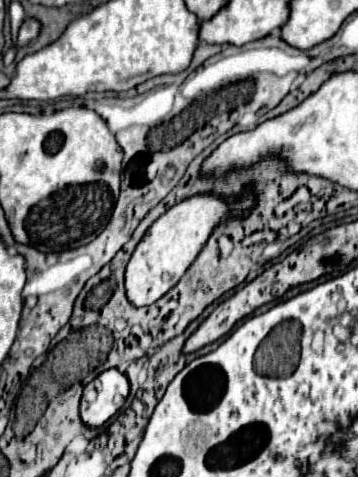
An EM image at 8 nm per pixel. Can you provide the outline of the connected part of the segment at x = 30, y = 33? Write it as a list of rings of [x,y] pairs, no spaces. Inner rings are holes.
[[[26,17],[26,21],[20,27],[20,33],[18,33],[18,45],[24,47],[26,43],[30,43],[36,37],[38,29],[40,29],[40,25],[32,17]]]

